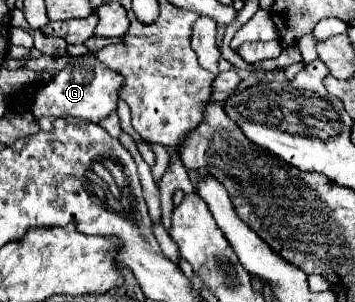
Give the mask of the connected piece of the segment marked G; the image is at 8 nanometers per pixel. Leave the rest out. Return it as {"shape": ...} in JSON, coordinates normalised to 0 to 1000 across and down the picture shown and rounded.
{"shape":[[[259,175],[231,189],[197,189],[192,215],[175,235],[163,235],[135,281],[101,301],[90,381],[101,387],[101,407],[113,414],[118,434],[141,434],[152,394],[192,381],[276,407],[327,361],[332,295],[344,288],[344,275],[349,262],[327,235],[310,235],[299,215],[287,215]]]}

